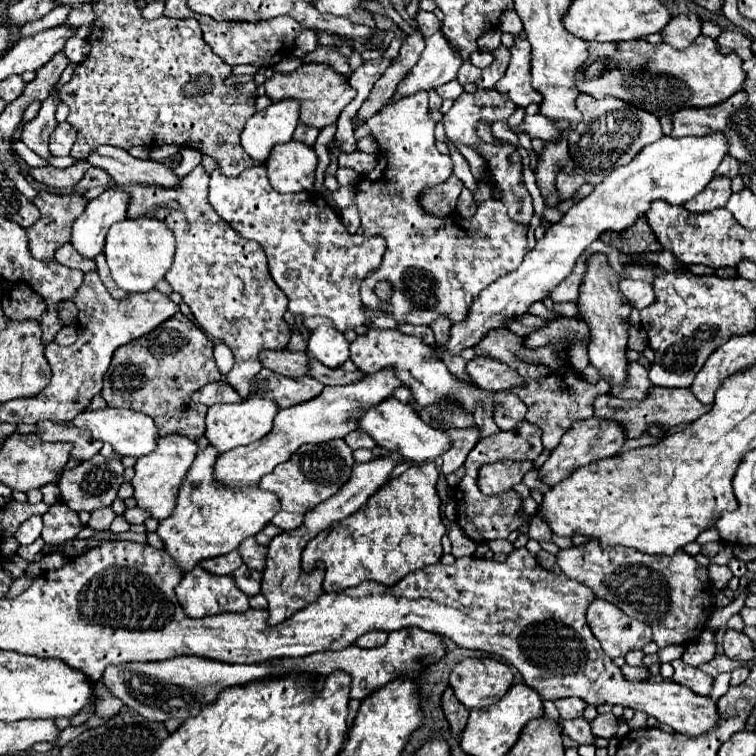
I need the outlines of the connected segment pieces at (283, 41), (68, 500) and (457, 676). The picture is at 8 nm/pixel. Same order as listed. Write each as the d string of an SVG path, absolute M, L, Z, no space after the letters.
M196 12L190 14L200 22L202 32L206 32L206 44L212 48L216 56L220 56L226 64L254 64L254 66L276 66L282 58L288 58L294 48L294 40L300 34L300 24L290 16L276 16L258 24L252 22L218 22L210 16L200 16Z
M96 454L94 458L80 462L76 468L64 470L64 474L58 482L60 498L66 506L70 506L76 512L82 512L82 510L94 512L96 508L106 508L116 500L118 488L124 482L122 472L124 472L124 466L120 460L106 460L104 456Z
M466 658L454 666L450 686L454 696L470 708L496 704L512 686L512 670L506 662L494 658Z

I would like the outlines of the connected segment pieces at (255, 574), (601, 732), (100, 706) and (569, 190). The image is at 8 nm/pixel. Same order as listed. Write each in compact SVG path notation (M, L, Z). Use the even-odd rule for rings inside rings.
M240 566L236 572L234 572L234 580L236 580L236 586L248 594L248 596L256 596L260 592L260 582L262 582L262 572L258 570L250 570L248 566Z
M610 712L610 714L598 714L592 722L592 734L594 736L602 736L602 738L612 738L616 736L618 730L618 718Z
M96 682L94 690L98 696L95 703L95 715L97 717L109 718L120 711L123 703L112 695L103 683Z
M560 174L556 180L556 188L560 190L560 198L568 200L570 196L576 194L576 190L584 184L582 176L568 176L568 174Z

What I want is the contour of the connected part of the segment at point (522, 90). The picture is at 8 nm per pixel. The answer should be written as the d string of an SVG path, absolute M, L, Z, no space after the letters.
M518 40L510 48L512 60L508 64L506 74L498 80L496 90L506 94L514 104L526 108L528 104L540 104L542 96L530 84L530 42Z

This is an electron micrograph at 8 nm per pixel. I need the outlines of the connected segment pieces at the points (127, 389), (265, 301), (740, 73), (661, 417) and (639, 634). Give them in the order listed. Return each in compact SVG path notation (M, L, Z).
M182 312L174 314L146 336L118 348L114 362L104 378L102 398L110 408L130 408L154 418L160 436L178 434L198 440L204 434L204 416L208 406L194 404L190 394L206 382L222 378L212 356L214 342L190 322Z
M196 166L174 188L142 184L110 188L124 190L130 196L128 218L156 218L174 232L176 254L174 264L166 274L166 282L190 306L200 328L230 346L236 362L228 372L226 382L246 398L250 392L250 378L262 368L258 352L264 348L282 350L290 340L290 328L284 322L288 298L274 286L262 246L242 238L210 210L208 182L210 174L202 166Z
M700 34L688 48L684 50L674 50L668 44L650 44L646 40L630 40L630 42L612 42L612 44L596 44L590 42L590 58L586 60L586 68L596 62L606 58L606 72L600 76L586 76L584 72L578 74L578 88L584 94L592 94L594 98L604 98L604 96L618 96L638 108L650 110L656 116L666 116L674 114L674 110L682 108L706 108L706 106L716 106L730 96L744 92L744 82L746 82L746 72L742 70L742 60L730 52L730 54L720 54L716 48L716 40L710 36Z
M654 386L654 390L650 390L650 398L646 398L642 402L616 398L612 394L602 394L594 400L594 416L612 418L614 422L618 422L624 428L626 438L642 436L648 430L650 424L660 424L660 426L666 426L666 428L680 426L680 424L690 424L696 418L700 418L702 414L706 414L708 410L710 410L710 406L698 402L694 398L694 394L690 394L688 388L656 388Z
M594 600L586 612L588 626L598 638L602 650L614 660L632 650L642 650L652 642L652 630L646 622L626 616L610 602Z

